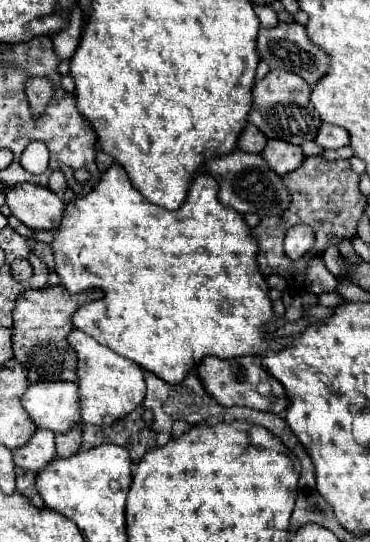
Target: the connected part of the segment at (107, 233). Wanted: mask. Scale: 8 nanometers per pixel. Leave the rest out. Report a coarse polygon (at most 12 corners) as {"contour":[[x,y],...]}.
{"contour":[[111,164],[51,248],[73,326],[171,384],[265,354],[243,216]]}

